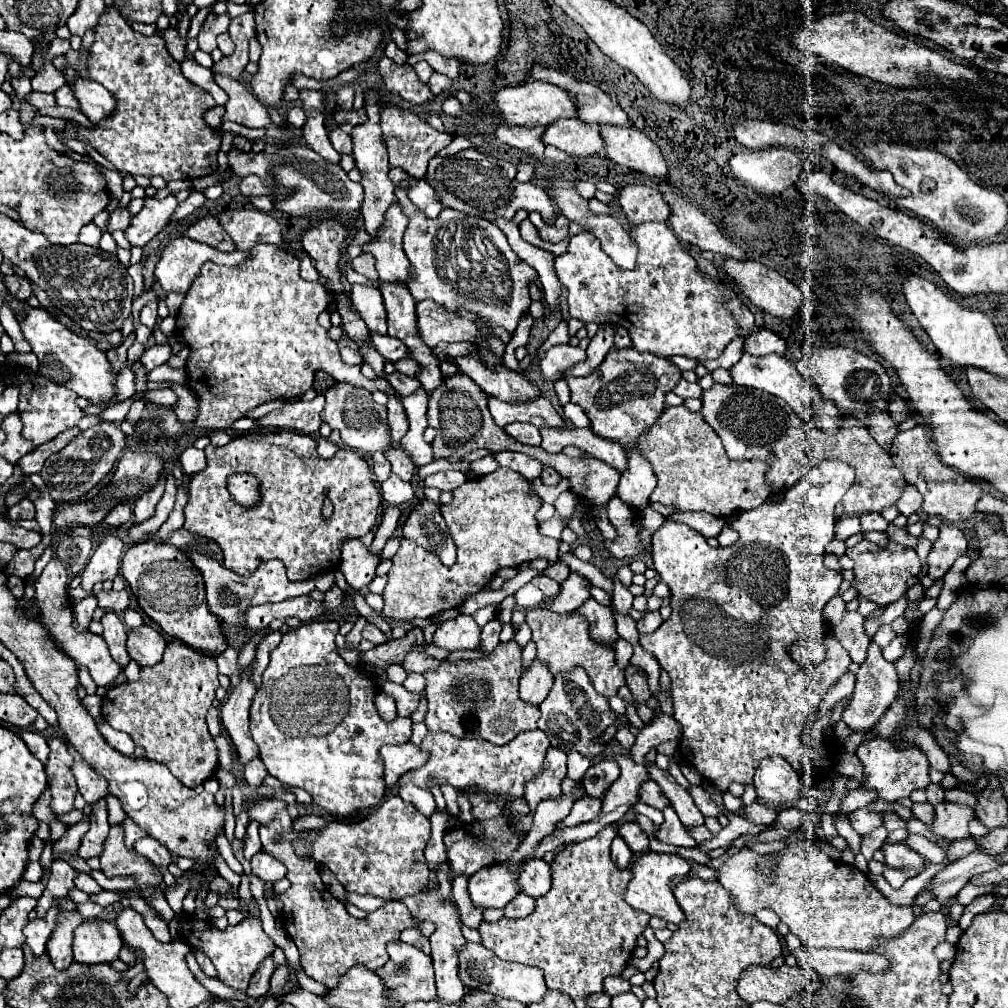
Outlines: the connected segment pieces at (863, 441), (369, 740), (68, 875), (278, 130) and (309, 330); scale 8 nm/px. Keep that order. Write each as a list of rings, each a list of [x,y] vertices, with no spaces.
[[[719,382],[703,392],[701,414],[719,434],[731,460],[763,460],[767,464],[765,480],[773,494],[787,492],[823,460],[843,460],[855,468],[857,478],[867,478],[865,482],[855,480],[843,496],[845,514],[861,516],[867,512],[881,512],[899,500],[901,486],[905,484],[903,474],[891,462],[889,452],[871,438],[865,426],[855,426],[853,422],[853,426],[843,426],[835,436],[825,436],[809,422],[799,420],[785,400],[767,396],[767,392],[753,388],[739,388],[735,384],[727,386]]]
[[[305,622],[303,626],[289,630],[287,634],[283,634],[281,644],[271,652],[271,662],[267,666],[267,670],[263,672],[263,686],[257,690],[253,704],[251,704],[251,736],[253,740],[259,744],[259,758],[265,762],[267,772],[271,776],[275,776],[277,780],[281,780],[283,784],[289,786],[297,786],[305,792],[311,794],[313,802],[317,802],[321,808],[325,808],[327,812],[335,814],[335,816],[349,816],[355,812],[367,812],[375,806],[379,806],[383,794],[385,794],[385,784],[383,784],[383,760],[379,756],[379,748],[383,744],[405,744],[409,742],[412,735],[411,718],[397,717],[393,722],[385,722],[379,718],[377,708],[375,708],[375,696],[379,692],[377,680],[367,674],[363,668],[355,668],[351,664],[347,664],[341,656],[339,656],[339,648],[335,644],[335,636],[339,634],[339,622]]]
[[[55,858],[53,864],[51,864],[51,878],[43,890],[43,896],[37,900],[37,916],[43,918],[43,914],[47,914],[47,910],[51,908],[51,904],[59,898],[65,898],[69,894],[71,888],[75,888],[75,876],[77,876],[77,870],[71,868],[65,860],[61,858]]]
[[[215,76],[215,82],[227,92],[229,100],[225,104],[227,112],[223,120],[233,120],[237,124],[243,124],[247,128],[263,128],[267,136],[275,140],[283,140],[285,132],[281,126],[271,122],[271,116],[267,108],[237,80],[229,76]]]
[[[259,244],[255,246],[253,250],[253,258],[249,258],[247,262],[243,264],[237,264],[237,266],[219,266],[215,262],[207,262],[203,264],[199,276],[193,280],[181,308],[179,308],[179,314],[177,314],[177,336],[183,340],[183,344],[189,348],[189,358],[185,362],[185,370],[187,370],[187,386],[191,392],[195,392],[197,400],[199,400],[199,416],[193,420],[193,424],[197,428],[205,428],[205,430],[227,430],[235,420],[247,416],[249,410],[257,408],[259,404],[267,402],[267,400],[273,400],[273,398],[297,398],[301,394],[305,394],[311,384],[313,384],[313,374],[317,370],[325,370],[329,376],[333,376],[337,382],[349,382],[353,386],[363,386],[367,390],[383,390],[387,392],[389,396],[393,396],[393,388],[387,384],[385,378],[377,378],[377,380],[369,380],[365,378],[363,372],[361,372],[361,366],[349,366],[341,360],[339,356],[339,348],[337,344],[327,336],[327,330],[323,326],[319,326],[317,322],[317,316],[327,308],[327,288],[319,282],[305,282],[301,276],[299,276],[299,258],[295,258],[291,252],[285,252],[281,248],[275,248],[275,244]]]

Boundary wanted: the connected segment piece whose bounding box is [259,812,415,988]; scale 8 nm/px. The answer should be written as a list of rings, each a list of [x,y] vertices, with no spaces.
[[[281,812],[273,822],[261,824],[261,844],[263,852],[275,856],[287,866],[287,878],[291,882],[291,888],[285,894],[279,894],[278,898],[283,902],[281,922],[295,946],[301,954],[301,964],[307,976],[311,976],[317,982],[323,982],[327,988],[335,988],[343,974],[355,966],[367,966],[369,970],[377,970],[387,962],[385,946],[389,942],[399,940],[399,932],[405,928],[411,928],[415,920],[409,916],[409,912],[401,912],[401,902],[385,902],[381,908],[371,912],[367,918],[353,918],[347,914],[345,906],[333,898],[333,894],[325,888],[317,862],[309,856],[297,856],[293,844],[289,840],[279,840],[281,834],[291,832],[293,820],[287,812]]]

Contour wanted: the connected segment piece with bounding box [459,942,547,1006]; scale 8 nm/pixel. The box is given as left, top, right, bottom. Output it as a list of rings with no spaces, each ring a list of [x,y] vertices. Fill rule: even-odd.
[[[469,942],[463,952],[459,952],[459,978],[469,988],[477,988],[477,990],[501,996],[501,998],[517,1000],[525,1006],[543,1000],[543,996],[547,992],[547,984],[545,984],[543,972],[539,972],[539,968],[533,968],[527,964],[517,964],[517,962],[503,962],[491,950],[487,950],[483,944],[473,944],[473,942]]]

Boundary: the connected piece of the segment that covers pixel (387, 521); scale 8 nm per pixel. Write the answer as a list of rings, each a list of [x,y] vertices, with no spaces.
[[[389,506],[389,508],[385,510],[383,522],[381,522],[381,526],[379,526],[377,534],[375,534],[373,544],[371,544],[371,550],[375,550],[375,554],[379,554],[379,552],[383,550],[383,546],[385,546],[385,542],[393,536],[393,532],[395,532],[395,528],[397,528],[399,516],[401,516],[401,510],[399,510],[397,506]]]

